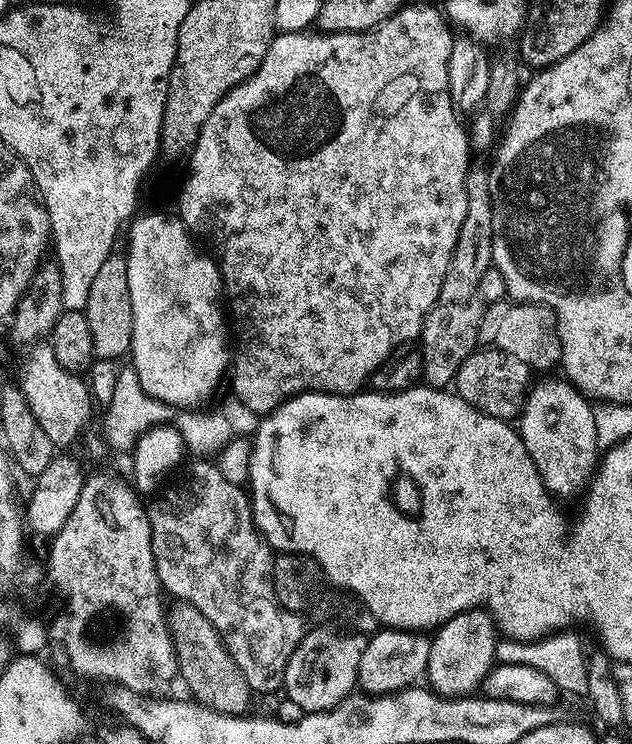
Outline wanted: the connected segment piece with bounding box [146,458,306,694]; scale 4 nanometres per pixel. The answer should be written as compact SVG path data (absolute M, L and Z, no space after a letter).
M211 459L193 460L196 461L189 468L179 469L180 477L176 481L173 479L155 497L157 500L152 505L149 503L146 508L154 566L161 589L169 597L177 596L177 601L194 606L206 618L210 618L214 630L220 632L228 653L234 662L238 662L238 670L242 670L253 693L279 693L284 686L284 667L304 637L306 625L300 621L303 619L297 613L288 612L278 602L272 581L274 552L268 541L256 531L249 493L241 485L229 482Z

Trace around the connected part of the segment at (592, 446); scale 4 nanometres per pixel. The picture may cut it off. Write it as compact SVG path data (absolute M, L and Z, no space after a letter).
M567 379L544 380L529 391L524 402L524 410L518 417L518 431L546 490L556 498L559 496L576 496L585 491L586 485L594 475L598 464L598 449L594 434L593 405L575 384Z

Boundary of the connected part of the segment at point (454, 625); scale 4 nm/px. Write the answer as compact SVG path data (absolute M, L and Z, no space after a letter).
M487 611L459 612L457 616L435 629L431 641L426 673L426 680L429 680L427 683L431 691L455 698L469 695L479 689L484 675L492 669L496 660L498 629Z

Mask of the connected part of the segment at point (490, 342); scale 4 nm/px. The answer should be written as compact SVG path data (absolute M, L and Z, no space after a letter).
M503 299L485 307L479 323L479 345L501 348L520 362L536 370L548 370L561 361L560 336L556 332L556 316L544 304Z

